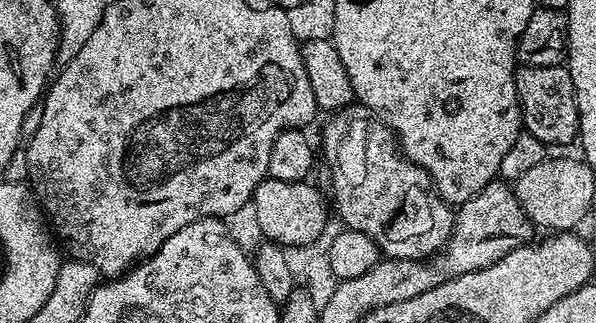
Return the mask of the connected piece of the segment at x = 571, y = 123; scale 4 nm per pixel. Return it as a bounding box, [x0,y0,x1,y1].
[515,64,579,146]

